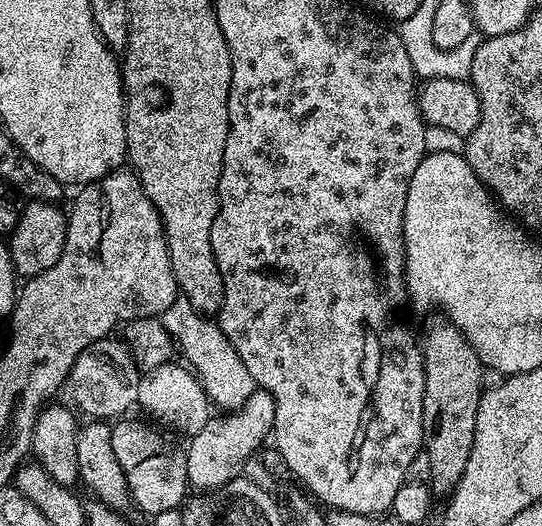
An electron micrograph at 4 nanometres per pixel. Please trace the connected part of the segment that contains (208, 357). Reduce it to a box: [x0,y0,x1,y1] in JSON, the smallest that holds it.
[161,295,257,410]

